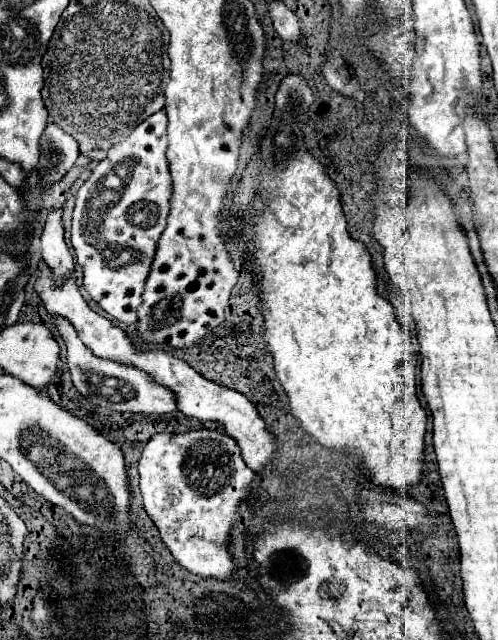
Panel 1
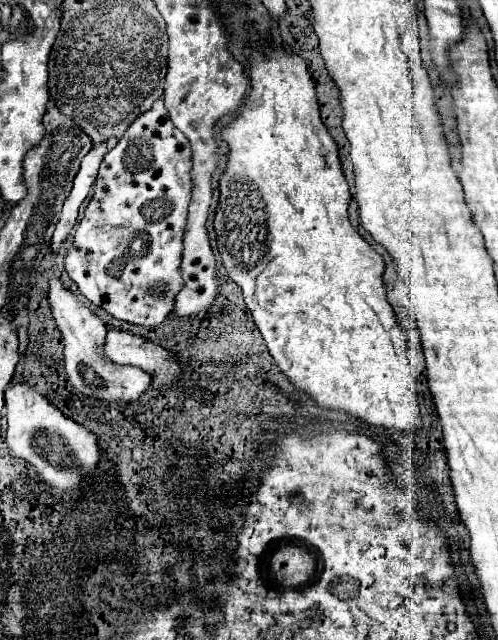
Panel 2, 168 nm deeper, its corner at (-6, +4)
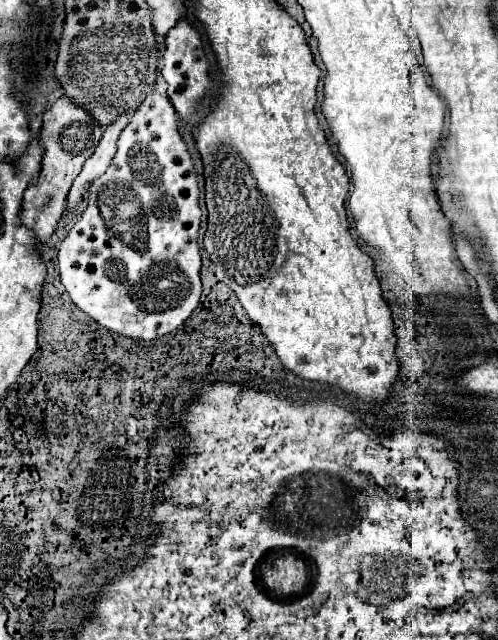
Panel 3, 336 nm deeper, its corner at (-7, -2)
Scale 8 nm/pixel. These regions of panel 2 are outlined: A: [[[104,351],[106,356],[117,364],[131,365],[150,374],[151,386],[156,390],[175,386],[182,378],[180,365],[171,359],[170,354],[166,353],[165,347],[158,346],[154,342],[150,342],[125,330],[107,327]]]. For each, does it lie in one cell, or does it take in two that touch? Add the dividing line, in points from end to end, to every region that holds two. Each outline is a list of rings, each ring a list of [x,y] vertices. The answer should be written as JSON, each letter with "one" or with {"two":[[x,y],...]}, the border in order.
{"A":"one"}

